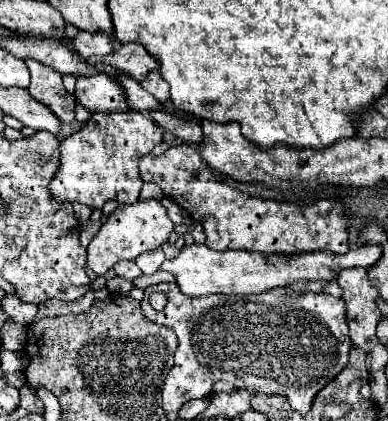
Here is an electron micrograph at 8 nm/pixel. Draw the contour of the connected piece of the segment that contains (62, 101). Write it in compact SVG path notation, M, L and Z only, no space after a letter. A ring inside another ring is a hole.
M27 59L25 63L31 71L29 95L35 101L47 105L57 115L57 119L61 119L63 123L75 121L75 115L73 115L75 97L65 91L61 75L53 71L51 67L45 67L43 63L37 63L33 59Z

